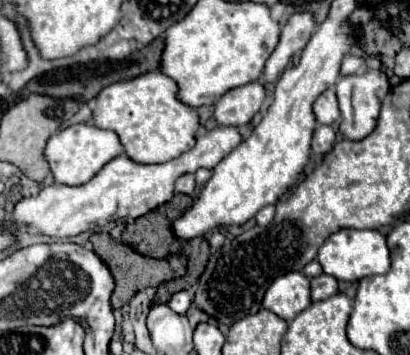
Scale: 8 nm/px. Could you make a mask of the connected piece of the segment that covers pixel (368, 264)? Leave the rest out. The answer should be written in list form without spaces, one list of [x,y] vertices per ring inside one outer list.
[[[340,230],[322,244],[318,250],[318,262],[322,264],[324,274],[334,276],[336,280],[354,282],[366,276],[386,274],[390,270],[390,252],[386,238],[378,230]]]

